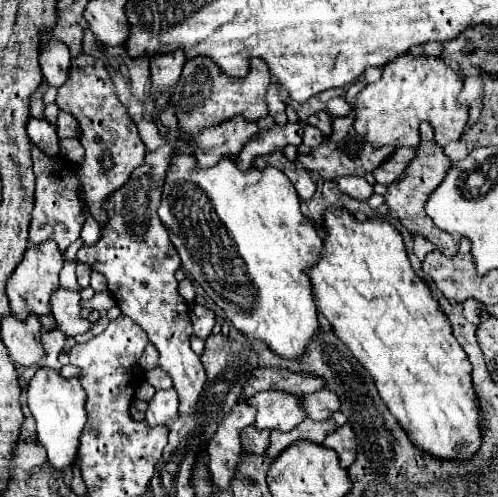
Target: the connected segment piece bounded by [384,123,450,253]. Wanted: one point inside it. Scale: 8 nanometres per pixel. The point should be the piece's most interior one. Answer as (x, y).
(405, 198)

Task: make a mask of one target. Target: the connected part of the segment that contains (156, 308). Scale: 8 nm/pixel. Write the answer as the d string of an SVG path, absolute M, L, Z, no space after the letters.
M230 119L220 123L220 127L208 127L194 137L182 135L182 139L174 139L164 147L146 153L144 163L132 173L124 187L120 187L110 201L106 203L106 213L110 223L102 229L102 237L92 247L82 247L78 251L78 261L88 263L94 271L102 273L108 279L108 291L116 299L118 307L124 315L134 319L156 345L160 359L158 365L170 373L174 381L174 389L180 397L178 415L192 415L198 405L198 395L202 393L206 371L202 371L200 357L190 349L192 323L188 315L188 305L178 293L178 281L174 277L180 267L180 257L174 245L168 239L168 231L158 217L160 193L166 177L166 169L172 163L172 157L190 147L196 159L196 165L210 167L216 165L222 157L234 155L242 149L246 141L250 141L258 133L256 123L248 123L244 119Z

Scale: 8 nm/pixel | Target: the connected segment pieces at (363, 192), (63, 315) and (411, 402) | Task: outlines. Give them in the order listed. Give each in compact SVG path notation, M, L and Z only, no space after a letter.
M338 177L336 185L342 193L346 193L358 201L364 201L372 195L372 185L364 177Z
M58 287L58 293L52 295L52 315L56 317L58 329L66 335L78 335L90 329L90 321L86 317L82 317L82 299L78 295L78 291L68 291Z
M328 209L326 211L326 241L324 241L324 253L320 263L314 267L314 271L308 271L312 287L314 287L314 299L316 299L316 307L318 311L332 323L334 333L338 335L338 339L352 351L352 355L362 363L362 367L366 367L366 371L370 373L370 377L376 383L376 389L382 397L382 401L386 403L388 411L398 419L398 423L402 425L402 429L410 435L412 443L422 449L424 453L428 453L434 459L450 459L450 461L468 461L476 455L476 451L482 445L482 417L480 417L480 401L478 401L478 393L474 391L472 385L472 367L468 361L466 351L462 349L462 345L454 339L452 329L450 329L450 321L446 319L446 315L440 311L438 303L434 301L428 285L412 271L410 261L406 257L406 249L402 243L402 235L386 221L382 219L366 219L364 223L358 223L350 213L346 213L344 209Z

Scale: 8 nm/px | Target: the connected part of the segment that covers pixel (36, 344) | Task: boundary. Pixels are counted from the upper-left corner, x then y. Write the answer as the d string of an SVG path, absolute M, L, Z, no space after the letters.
M14 315L2 319L2 341L16 365L40 367L40 359L46 357L42 347L42 323L38 315L30 315L26 323L18 321Z

